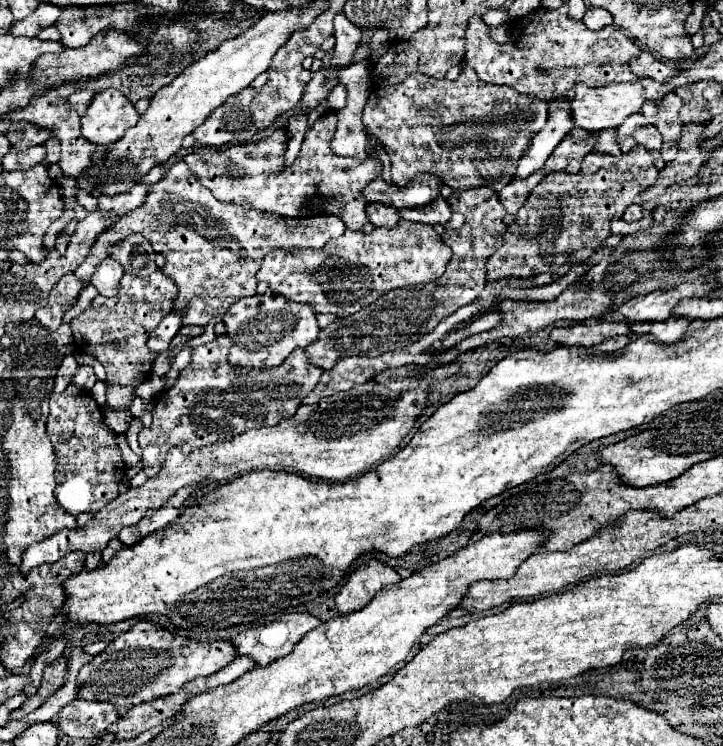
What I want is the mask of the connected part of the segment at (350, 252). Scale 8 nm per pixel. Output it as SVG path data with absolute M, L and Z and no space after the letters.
M402 220L394 228L376 228L372 234L346 230L340 238L336 238L336 242L328 242L328 246L320 250L296 250L296 254L290 254L286 250L272 250L264 258L256 280L266 282L270 290L294 302L310 302L316 312L330 312L340 318L346 318L368 306L370 302L376 302L384 292L392 288L416 286L438 280L444 274L444 268L450 258L452 250L440 240L440 236L430 224Z

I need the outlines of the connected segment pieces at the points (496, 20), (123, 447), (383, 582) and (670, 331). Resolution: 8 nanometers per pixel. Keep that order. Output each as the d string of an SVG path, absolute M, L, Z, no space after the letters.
M488 10L488 14L484 14L484 22L488 26L500 26L506 22L508 10Z
M118 434L118 446L122 452L122 458L126 466L134 467L140 461L138 457L129 447L124 434Z
M372 556L368 558L366 564L360 564L350 574L350 578L346 580L346 584L336 596L336 608L342 614L356 612L364 608L378 590L382 590L384 586L396 584L396 582L400 582L398 572Z
M670 316L666 322L636 322L630 324L630 330L634 336L650 336L652 340L660 344L674 344L680 340L688 328L688 320L680 320Z

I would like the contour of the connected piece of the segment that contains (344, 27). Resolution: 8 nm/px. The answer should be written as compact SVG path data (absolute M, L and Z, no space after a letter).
M344 12L336 14L333 24L336 50L334 50L334 56L330 58L330 64L332 64L332 66L348 66L348 64L352 64L354 50L356 50L358 42L362 40L362 30L360 30L358 26L354 26L354 24L344 16Z

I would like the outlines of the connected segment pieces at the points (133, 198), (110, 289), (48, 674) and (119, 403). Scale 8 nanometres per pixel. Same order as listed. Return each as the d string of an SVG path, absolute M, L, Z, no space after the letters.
M156 166L156 168L152 168L152 170L146 174L146 178L142 178L132 190L124 192L124 194L118 194L116 198L106 198L106 196L102 196L102 198L98 200L98 206L100 206L100 210L106 210L106 212L112 214L112 218L110 218L108 224L114 224L120 216L132 212L134 208L140 208L140 204L144 204L144 200L146 200L146 194L148 194L150 186L156 184L162 176L166 176L166 172L168 172L166 166Z
M106 258L98 268L96 272L92 274L92 286L96 286L96 290L102 294L102 296L116 296L118 294L118 288L120 288L120 278L124 276L124 270L118 262Z
M60 656L60 658L56 658L52 664L46 666L38 692L36 692L36 694L30 698L30 702L24 706L24 708L28 708L26 712L30 712L30 710L34 710L36 706L40 706L40 704L42 704L48 696L52 696L64 682L66 682L66 658Z
M108 386L108 392L106 392L108 406L114 410L130 410L135 389L134 386Z

